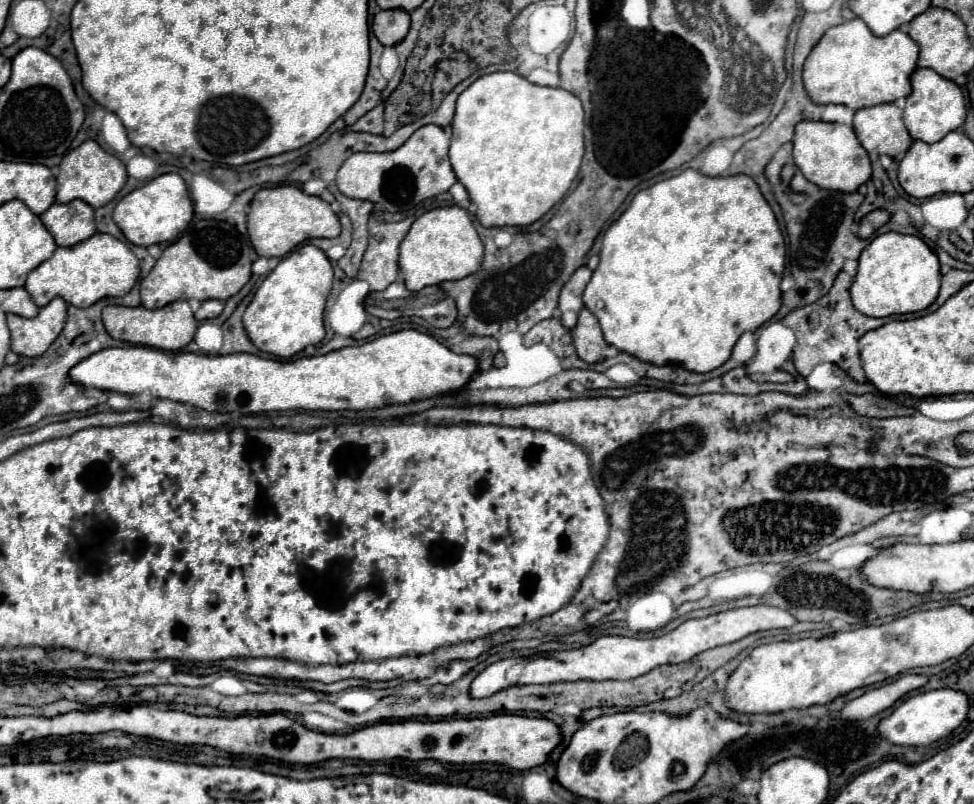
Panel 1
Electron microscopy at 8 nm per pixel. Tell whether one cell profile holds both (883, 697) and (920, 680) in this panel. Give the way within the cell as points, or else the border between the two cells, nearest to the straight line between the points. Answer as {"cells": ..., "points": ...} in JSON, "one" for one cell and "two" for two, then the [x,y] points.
{"cells":"one","points":[[893,696]]}

